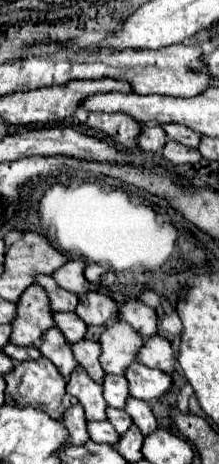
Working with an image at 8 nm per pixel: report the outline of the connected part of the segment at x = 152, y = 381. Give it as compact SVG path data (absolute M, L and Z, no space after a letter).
M134 363L130 371L126 371L126 379L130 383L130 395L142 401L156 401L164 397L172 387L172 377L160 369L150 369L142 363Z

